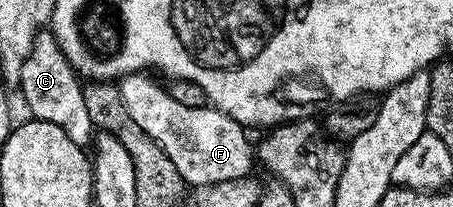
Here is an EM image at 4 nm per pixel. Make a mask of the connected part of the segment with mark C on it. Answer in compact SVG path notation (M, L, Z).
M52 30L38 31L31 53L27 61L23 61L19 94L25 98L30 111L28 114L32 118L51 121L51 125L59 125L59 129L63 129L63 133L67 133L67 137L71 137L75 145L83 148L90 146L95 128L87 113L87 105L83 102L83 83L59 49Z

